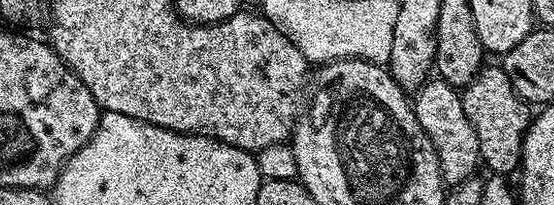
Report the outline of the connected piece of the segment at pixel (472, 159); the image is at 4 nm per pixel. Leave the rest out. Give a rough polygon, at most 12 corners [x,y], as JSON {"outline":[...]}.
{"outline":[[438,78],[414,93],[444,185],[476,175],[477,130],[460,89]]}

